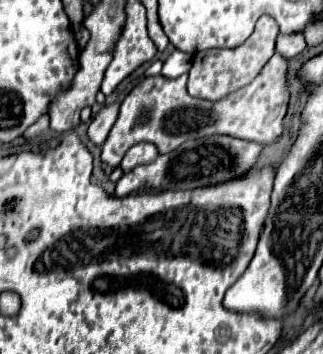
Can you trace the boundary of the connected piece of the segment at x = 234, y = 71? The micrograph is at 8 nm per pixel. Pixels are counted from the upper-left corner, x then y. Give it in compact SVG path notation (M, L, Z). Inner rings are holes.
M261 16L253 34L237 48L227 50L207 50L207 52L197 52L193 56L193 66L189 72L189 82L187 82L187 92L195 98L205 98L205 100L219 100L237 88L249 84L269 62L269 58L275 54L275 40L279 34L279 26L271 16Z

